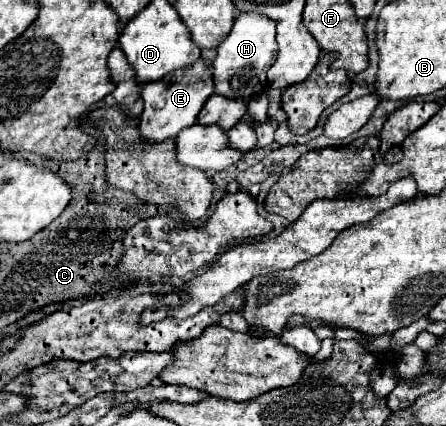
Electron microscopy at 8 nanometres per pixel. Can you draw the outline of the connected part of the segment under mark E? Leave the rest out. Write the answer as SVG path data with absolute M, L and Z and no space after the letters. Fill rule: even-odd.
M201 59L185 71L173 71L173 75L165 75L165 79L159 79L157 83L145 83L141 91L143 113L137 125L139 137L149 143L161 143L163 139L177 137L179 131L197 123L197 115L209 95L213 95L213 75Z

